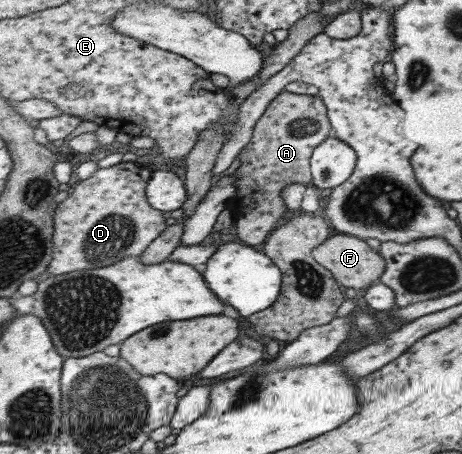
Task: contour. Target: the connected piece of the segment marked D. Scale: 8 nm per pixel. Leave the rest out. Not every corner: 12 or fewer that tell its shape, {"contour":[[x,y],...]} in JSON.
{"contour":[[119,162],[59,203],[48,272],[109,267],[167,229]]}

